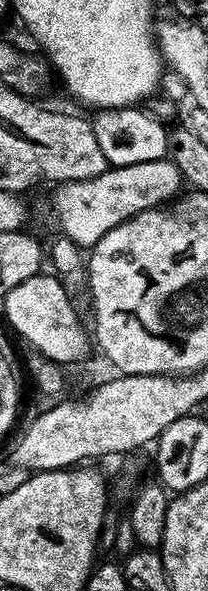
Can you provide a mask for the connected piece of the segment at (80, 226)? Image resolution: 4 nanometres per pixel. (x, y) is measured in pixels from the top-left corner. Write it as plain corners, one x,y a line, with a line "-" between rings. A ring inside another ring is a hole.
167,158
149,160
145,164
113,166
101,176
76,182
60,182
51,194
51,210
59,221
62,237
73,240
81,248
90,248
117,224
137,216
143,210
164,205
184,189
183,173

